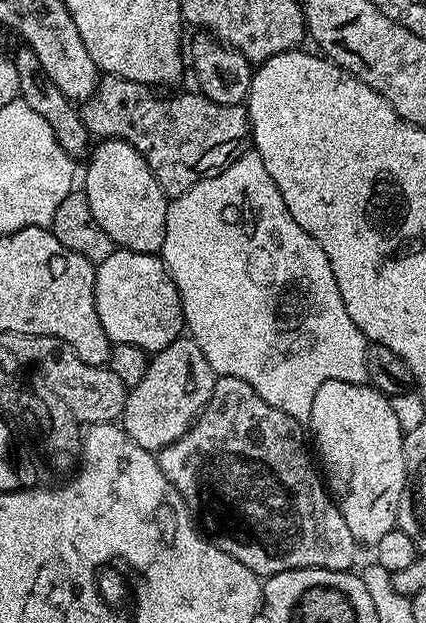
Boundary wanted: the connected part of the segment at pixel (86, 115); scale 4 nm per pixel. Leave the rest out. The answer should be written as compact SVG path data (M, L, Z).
M101 77L96 90L83 103L82 117L89 135L100 140L117 138L133 146L169 199L186 192L207 175L223 170L250 149L252 125L244 106L214 104L199 92L177 98L159 98L156 92L134 80Z

